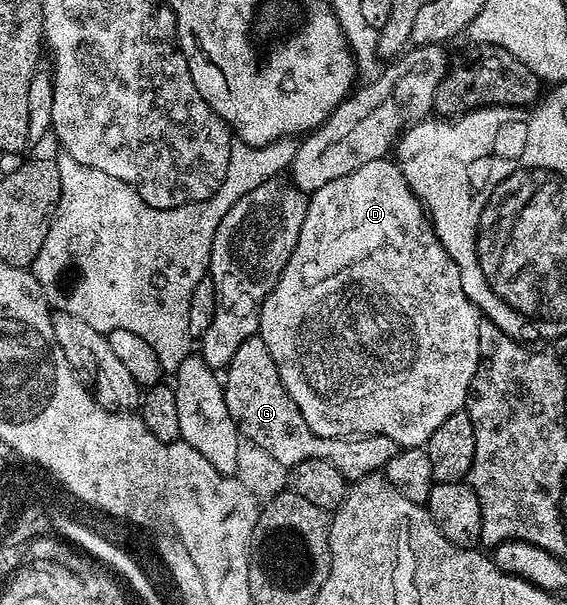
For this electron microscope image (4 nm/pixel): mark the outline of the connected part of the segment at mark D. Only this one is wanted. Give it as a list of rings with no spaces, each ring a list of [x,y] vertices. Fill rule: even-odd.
[[[392,158],[367,161],[355,173],[347,173],[343,177],[335,177],[335,181],[327,181],[319,190],[308,196],[305,204],[303,227],[299,229],[297,248],[291,253],[279,281],[271,289],[271,293],[263,301],[259,317],[259,334],[267,345],[267,353],[271,353],[271,361],[275,361],[275,369],[279,369],[279,377],[295,405],[299,405],[299,413],[303,413],[303,421],[319,437],[324,439],[343,439],[363,435],[382,435],[391,437],[398,448],[425,447],[431,433],[451,417],[451,413],[462,410],[469,398],[469,386],[477,372],[479,357],[479,321],[483,318],[478,304],[472,303],[463,293],[463,281],[459,277],[459,269],[455,261],[443,249],[439,237],[433,231],[426,208],[420,199],[413,194],[407,181],[401,175],[401,168]]]

